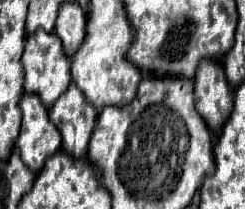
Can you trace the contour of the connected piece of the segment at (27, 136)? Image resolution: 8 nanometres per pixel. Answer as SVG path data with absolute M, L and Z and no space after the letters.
M23 94L21 102L21 132L17 138L17 150L21 150L23 162L37 174L43 162L61 148L61 132L53 126L45 106L37 94Z

